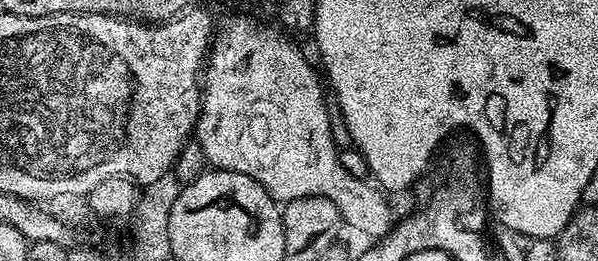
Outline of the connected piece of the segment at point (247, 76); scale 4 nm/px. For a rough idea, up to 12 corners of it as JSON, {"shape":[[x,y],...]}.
{"shape":[[244,16],[215,33],[194,138],[278,202],[384,236],[389,197],[346,174],[321,73]]}

